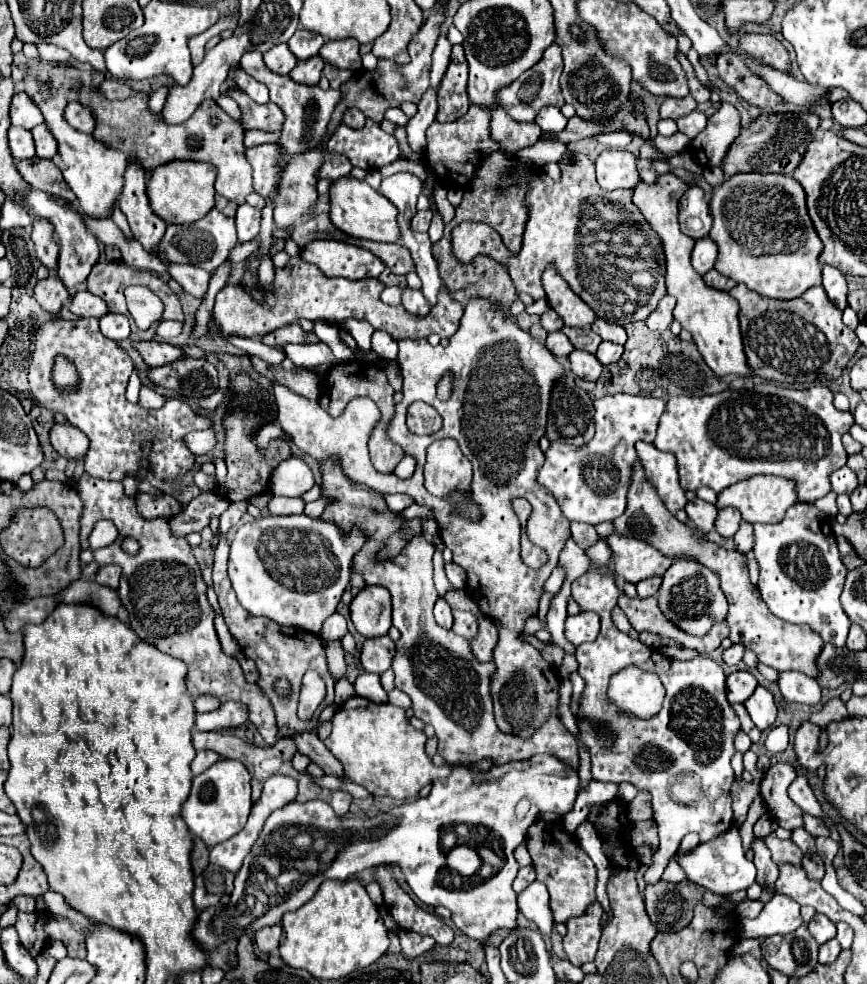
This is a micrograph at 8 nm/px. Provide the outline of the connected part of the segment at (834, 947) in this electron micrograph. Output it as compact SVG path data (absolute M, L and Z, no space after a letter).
M836 939L824 943L824 945L820 947L820 963L834 963L834 961L838 959L840 951L842 951L842 947L838 945Z

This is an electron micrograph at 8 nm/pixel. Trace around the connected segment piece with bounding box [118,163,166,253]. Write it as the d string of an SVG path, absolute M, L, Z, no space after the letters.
M128 163L124 179L126 183L118 207L128 217L136 241L140 241L142 247L152 253L166 231L166 223L150 207L146 195L146 171L138 163Z

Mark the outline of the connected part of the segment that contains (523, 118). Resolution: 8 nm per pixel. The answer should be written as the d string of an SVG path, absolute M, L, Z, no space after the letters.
M552 43L538 65L530 67L522 77L518 77L514 83L502 87L502 91L498 91L498 105L502 105L502 109L518 123L528 123L534 121L534 117L538 115L538 111L544 105L554 105L554 107L562 107L564 99L562 99L562 91L560 91L560 73L562 73L562 51L556 43Z

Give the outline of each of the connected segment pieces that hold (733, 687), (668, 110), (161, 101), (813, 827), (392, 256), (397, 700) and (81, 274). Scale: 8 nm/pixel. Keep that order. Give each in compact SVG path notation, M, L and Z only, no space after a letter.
M734 671L728 675L726 685L728 685L728 701L744 703L758 687L758 681L750 671Z
M692 95L682 97L682 99L666 97L660 107L660 117L662 119L678 119L678 117L684 117L686 113L692 113L694 109L696 109L696 101L692 99Z
M160 87L158 91L152 93L150 97L150 105L152 105L152 111L160 111L162 105L166 105L166 95L168 95L170 87Z
M804 815L804 829L806 829L812 837L830 835L830 829L824 825L824 821L818 819L818 817L810 817L810 815Z
M370 241L370 251L384 261L386 267L390 267L396 275L406 275L414 271L414 261L410 257L410 251L400 243L374 243Z
M397 688L388 693L388 701L391 704L401 707L405 710L412 706L411 699L408 697L408 695Z
M30 187L24 195L24 201L28 203L28 207L32 207L36 211L38 217L48 219L54 225L54 231L58 235L58 243L60 243L60 259L58 259L58 277L64 281L64 285L68 287L70 295L74 295L74 285L84 281L90 273L90 269L96 265L98 261L98 241L96 237L88 231L86 223L84 223L84 215L78 211L78 205L64 205L54 201L48 193L38 191L34 187Z

